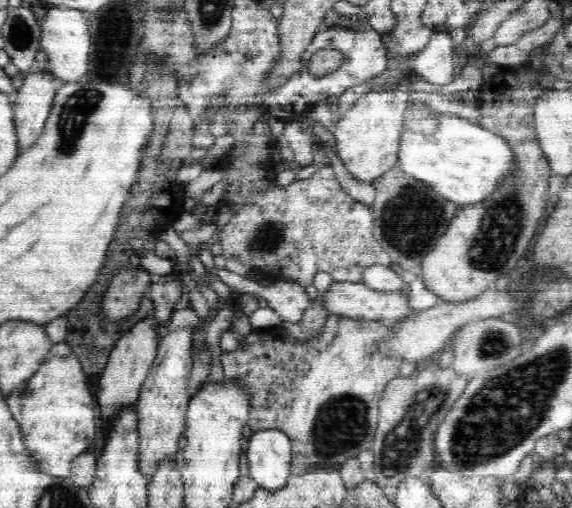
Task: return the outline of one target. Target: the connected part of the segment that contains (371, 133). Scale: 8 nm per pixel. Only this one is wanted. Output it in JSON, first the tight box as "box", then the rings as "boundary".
{"box":[333,80,412,182],"boundary":[[[409,80],[391,89],[376,89],[359,98],[333,126],[337,156],[355,180],[373,182],[398,165],[399,143],[404,116],[412,94]]]}

